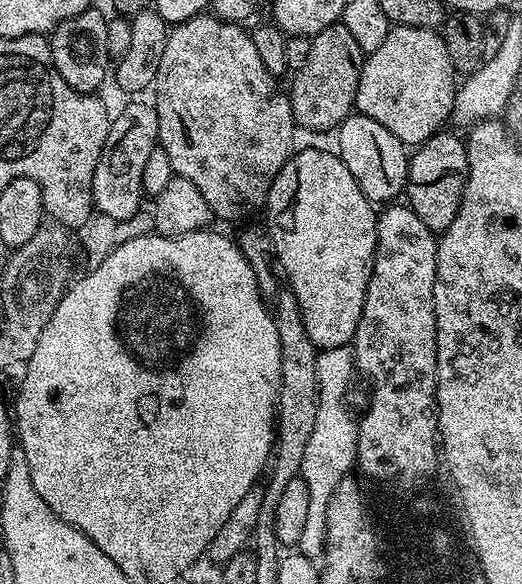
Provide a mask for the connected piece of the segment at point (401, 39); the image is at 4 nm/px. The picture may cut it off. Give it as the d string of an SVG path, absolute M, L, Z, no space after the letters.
M391 25L380 48L365 55L356 88L354 110L368 116L368 120L376 120L376 124L381 124L383 128L388 128L388 132L392 132L392 136L396 136L396 140L400 140L403 146L417 148L432 135L439 133L445 127L442 125L446 120L448 122L451 119L456 91L454 78L454 61L448 56L448 48L438 30Z

